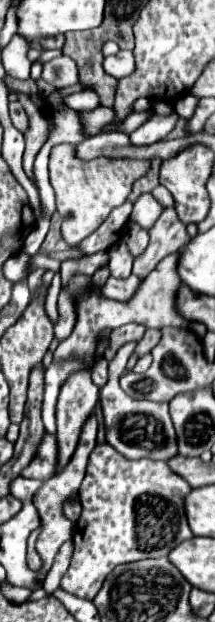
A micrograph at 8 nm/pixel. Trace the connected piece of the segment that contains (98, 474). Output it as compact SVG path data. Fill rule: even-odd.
M98 444L88 458L86 478L78 492L84 510L74 526L74 556L68 572L62 576L62 590L78 598L92 600L98 594L98 588L102 586L104 578L118 564L136 562L144 558L162 558L168 556L172 548L176 548L184 540L190 540L194 534L188 528L188 518L184 512L184 496L188 496L190 490L192 486L182 476L176 476L176 472L172 472L166 462L146 458L128 460L120 456L120 452L116 452L116 448L112 448L110 444Z

